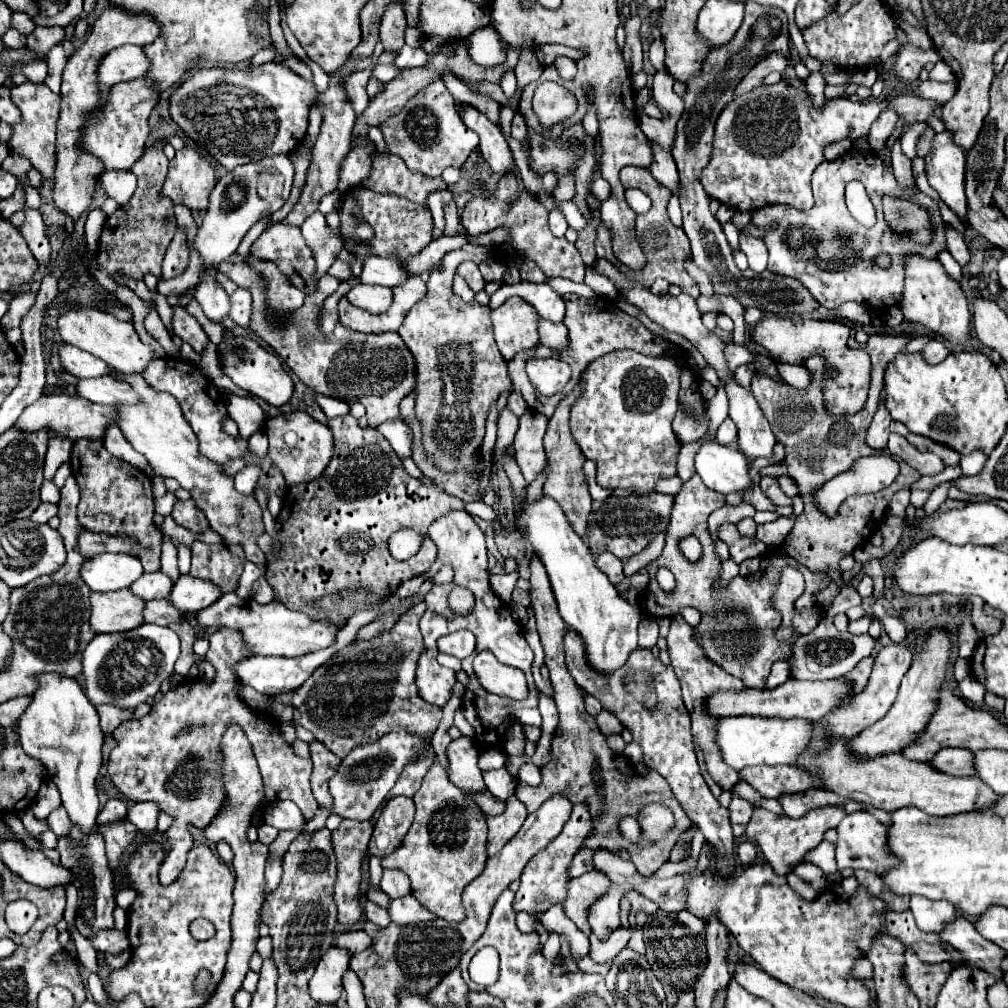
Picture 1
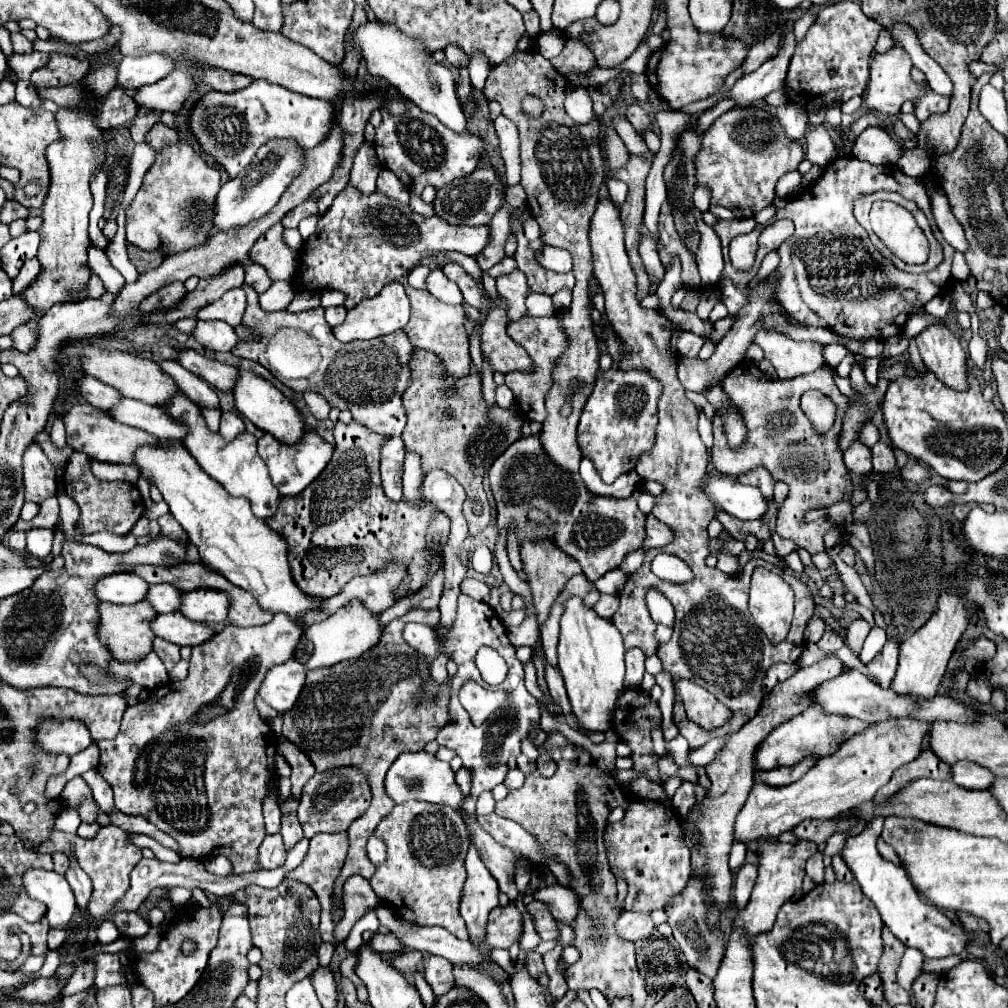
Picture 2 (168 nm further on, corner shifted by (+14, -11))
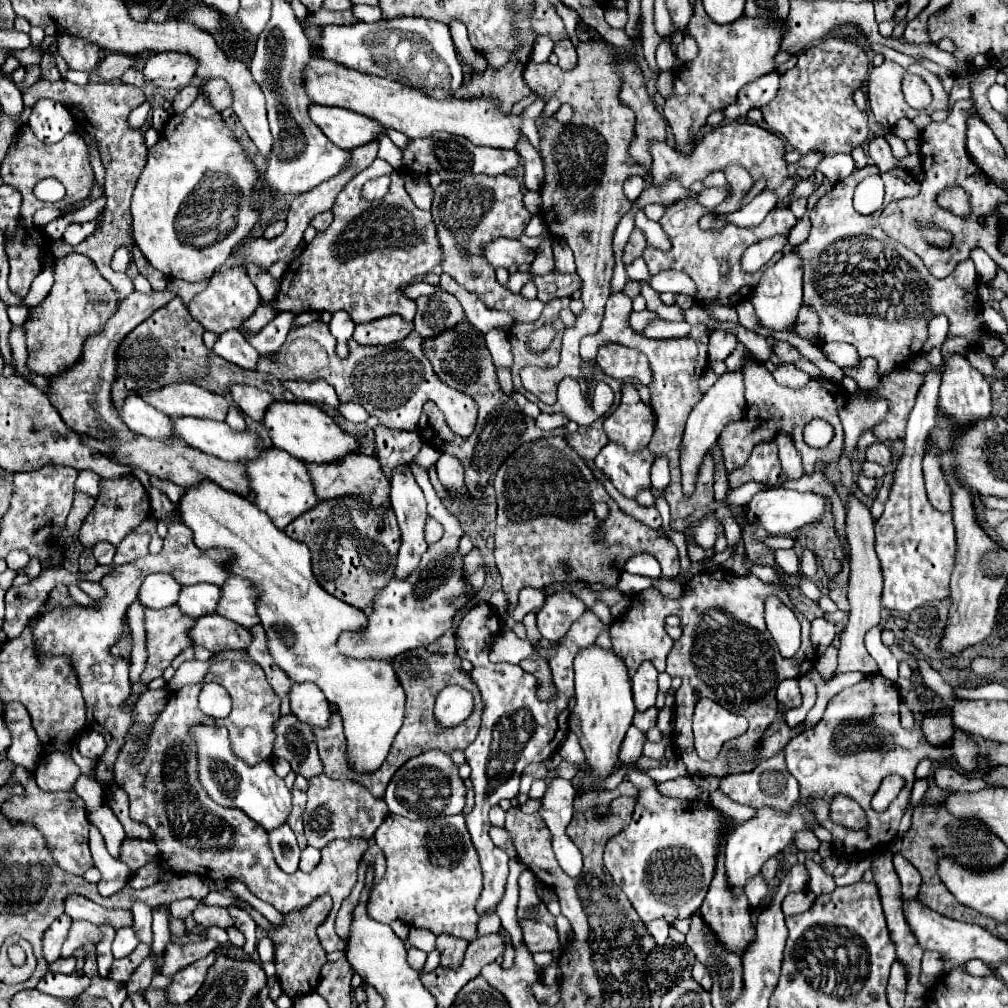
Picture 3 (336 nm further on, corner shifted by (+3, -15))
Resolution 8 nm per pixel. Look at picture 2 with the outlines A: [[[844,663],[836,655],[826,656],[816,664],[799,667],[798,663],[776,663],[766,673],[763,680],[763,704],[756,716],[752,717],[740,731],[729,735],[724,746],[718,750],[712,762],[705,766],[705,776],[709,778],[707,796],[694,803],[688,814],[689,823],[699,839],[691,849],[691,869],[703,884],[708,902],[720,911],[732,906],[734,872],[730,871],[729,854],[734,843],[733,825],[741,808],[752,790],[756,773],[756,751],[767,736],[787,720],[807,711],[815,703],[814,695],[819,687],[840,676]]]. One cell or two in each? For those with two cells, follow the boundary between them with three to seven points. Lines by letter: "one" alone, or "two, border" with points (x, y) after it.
A: two, border (799, 667), (782, 681), (764, 694)

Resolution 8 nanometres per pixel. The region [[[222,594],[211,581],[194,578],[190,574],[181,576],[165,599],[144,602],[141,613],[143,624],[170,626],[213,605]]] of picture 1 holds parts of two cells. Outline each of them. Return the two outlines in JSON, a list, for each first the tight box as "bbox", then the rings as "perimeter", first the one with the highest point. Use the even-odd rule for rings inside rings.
[{"bbox":[165,574,222,618],"perimeter":[[[189,574],[179,577],[165,599],[190,618],[206,606],[213,605],[222,594],[211,581],[194,578]]]},{"bbox":[141,599,187,626],"perimeter":[[[167,599],[145,601],[141,614],[143,624],[161,626],[170,626],[174,622],[187,618],[179,609],[175,609]]]}]

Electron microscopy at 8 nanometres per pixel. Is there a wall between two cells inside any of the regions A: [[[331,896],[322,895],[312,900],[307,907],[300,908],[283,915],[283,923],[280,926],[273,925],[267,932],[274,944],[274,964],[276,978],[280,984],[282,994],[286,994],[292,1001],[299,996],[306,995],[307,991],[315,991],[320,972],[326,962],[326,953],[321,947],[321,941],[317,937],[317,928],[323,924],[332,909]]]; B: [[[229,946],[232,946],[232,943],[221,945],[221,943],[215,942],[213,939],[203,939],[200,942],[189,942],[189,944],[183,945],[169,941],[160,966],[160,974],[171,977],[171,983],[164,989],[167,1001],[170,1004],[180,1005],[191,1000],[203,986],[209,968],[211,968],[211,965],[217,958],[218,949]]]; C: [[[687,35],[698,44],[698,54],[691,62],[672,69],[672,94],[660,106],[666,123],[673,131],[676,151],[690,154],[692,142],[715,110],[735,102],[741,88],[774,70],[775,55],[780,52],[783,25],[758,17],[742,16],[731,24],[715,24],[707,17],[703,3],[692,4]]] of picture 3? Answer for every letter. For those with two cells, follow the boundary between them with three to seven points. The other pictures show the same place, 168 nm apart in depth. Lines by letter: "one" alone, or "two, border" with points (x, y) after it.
A: one
B: two, border (217, 949), (213, 948), (204, 956), (181, 967), (170, 976)
C: one

